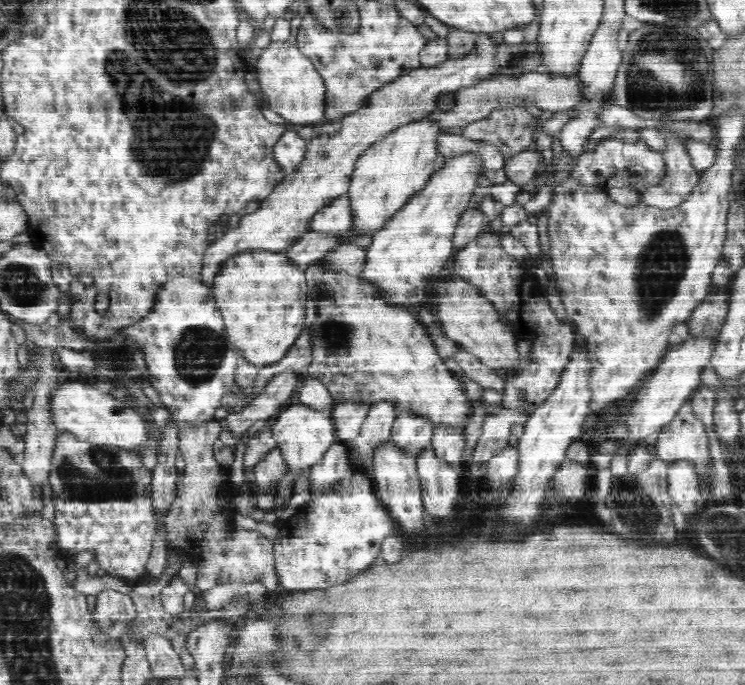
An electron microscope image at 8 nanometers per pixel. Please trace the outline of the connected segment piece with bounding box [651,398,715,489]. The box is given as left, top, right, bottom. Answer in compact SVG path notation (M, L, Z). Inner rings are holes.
M692 398L685 400L676 416L672 419L672 422L668 422L658 433L657 442L652 446L651 451L654 458L664 461L668 465L668 468L677 462L690 463L694 467L694 471L696 471L698 489L700 484L704 486L704 482L708 480L710 472L715 470L715 468L712 456L710 455L710 446L708 445L707 427L705 426L705 422L701 418L698 418L694 412Z

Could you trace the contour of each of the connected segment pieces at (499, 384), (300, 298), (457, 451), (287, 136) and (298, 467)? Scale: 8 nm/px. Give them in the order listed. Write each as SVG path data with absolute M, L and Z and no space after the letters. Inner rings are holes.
M461 348L455 354L455 360L462 370L459 375L468 381L474 381L483 388L498 388L498 392L503 394L507 385L507 379L500 376L496 369L484 364L476 355Z
M268 251L243 252L230 258L223 265L220 276L214 280L214 300L218 302L228 330L229 342L240 352L244 360L256 366L266 366L278 362L286 356L286 352L294 346L296 338L304 330L306 320L308 288L305 271L288 260L284 252Z
M444 425L434 428L431 449L438 459L458 466L464 450L463 434Z
M284 130L277 144L272 148L274 160L285 174L298 170L306 156L308 141L300 138L294 130Z
M296 401L276 417L276 424L271 426L270 431L282 461L286 463L288 472L296 476L295 478L308 474L308 470L317 465L337 441L330 412L316 413Z

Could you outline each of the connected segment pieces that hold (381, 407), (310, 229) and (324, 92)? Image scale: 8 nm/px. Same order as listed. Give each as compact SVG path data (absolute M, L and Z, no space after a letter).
M377 402L368 409L360 432L346 443L348 462L354 471L367 472L365 467L354 462L372 462L378 448L390 438L390 428L397 413L394 405L388 402Z
M344 194L310 216L310 220L306 222L306 233L344 235L350 231L350 222L352 222L350 202Z
M288 41L264 44L258 49L253 69L258 74L258 81L261 87L263 97L270 103L270 109L281 115L286 121L293 123L294 125L308 125L316 122L322 122L328 110L328 87L326 82L322 79L322 75L318 73L318 70L310 59L300 52L297 45L293 45Z

